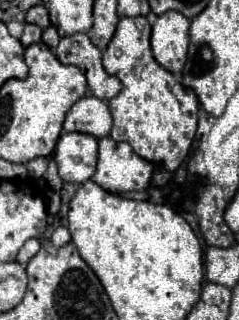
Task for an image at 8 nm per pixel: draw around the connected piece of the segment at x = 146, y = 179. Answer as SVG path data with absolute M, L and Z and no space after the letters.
M102 137L98 149L98 167L92 177L94 183L106 191L126 193L148 189L154 175L154 163L142 159L124 141Z

